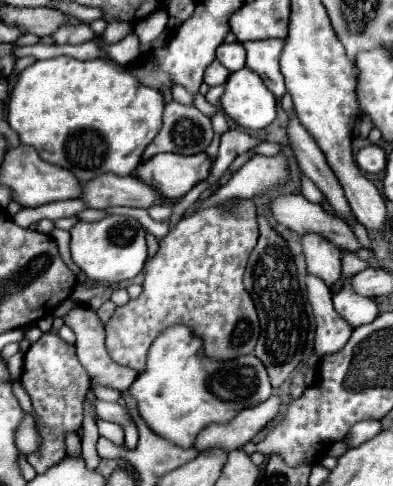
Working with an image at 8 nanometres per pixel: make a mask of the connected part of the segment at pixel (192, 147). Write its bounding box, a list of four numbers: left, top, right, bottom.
[142,100,212,160]

